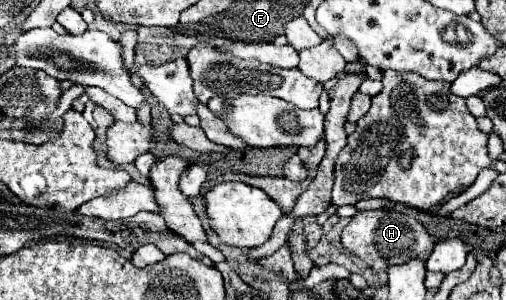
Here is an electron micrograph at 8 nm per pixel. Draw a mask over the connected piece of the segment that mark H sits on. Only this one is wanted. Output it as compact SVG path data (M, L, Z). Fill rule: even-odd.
M380 209L380 211L362 211L344 227L342 231L342 245L358 255L374 273L378 275L380 283L386 283L386 271L390 263L404 263L408 259L428 259L434 237L426 231L426 227L410 215L398 213L394 209Z

